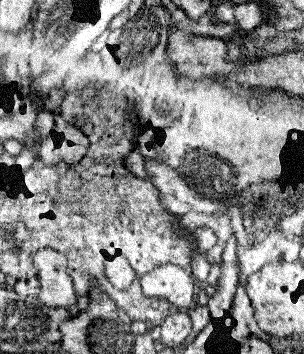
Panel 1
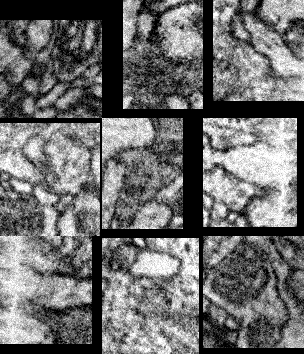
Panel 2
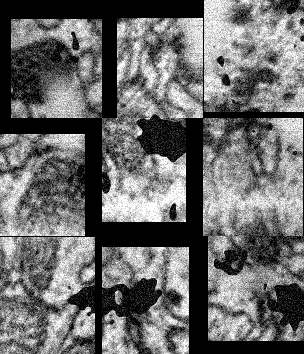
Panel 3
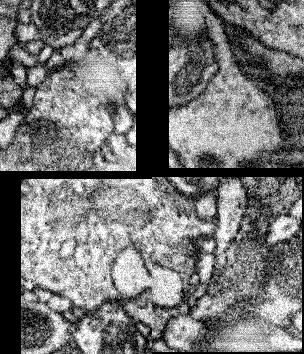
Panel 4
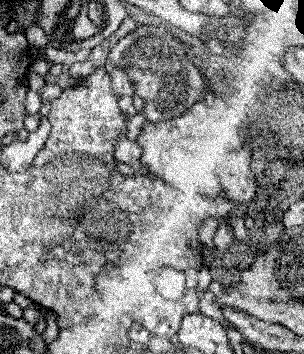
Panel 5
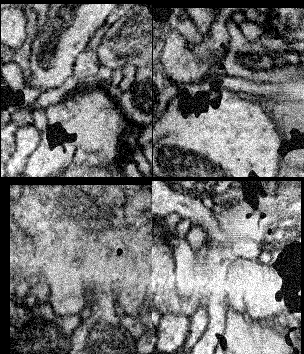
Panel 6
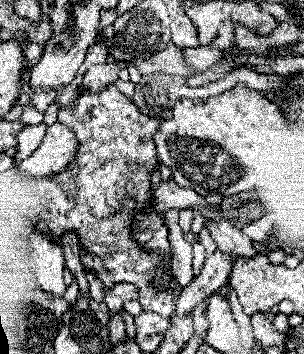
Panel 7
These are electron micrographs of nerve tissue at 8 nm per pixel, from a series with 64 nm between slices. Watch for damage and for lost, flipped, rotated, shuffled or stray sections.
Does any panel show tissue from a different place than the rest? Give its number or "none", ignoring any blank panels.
3

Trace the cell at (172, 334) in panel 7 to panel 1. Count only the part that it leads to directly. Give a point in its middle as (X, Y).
(201, 316)

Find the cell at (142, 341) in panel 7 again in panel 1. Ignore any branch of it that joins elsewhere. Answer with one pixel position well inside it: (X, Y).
(175, 329)

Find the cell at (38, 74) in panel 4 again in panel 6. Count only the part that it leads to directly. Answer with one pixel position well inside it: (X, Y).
(40, 120)

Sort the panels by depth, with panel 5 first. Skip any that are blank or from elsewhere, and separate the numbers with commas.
5, 4, 2, 1, 6, 7

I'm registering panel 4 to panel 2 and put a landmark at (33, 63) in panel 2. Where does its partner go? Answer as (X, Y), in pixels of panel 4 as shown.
(10, 27)

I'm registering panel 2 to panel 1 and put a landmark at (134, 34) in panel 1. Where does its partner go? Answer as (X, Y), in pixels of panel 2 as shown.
(233, 267)

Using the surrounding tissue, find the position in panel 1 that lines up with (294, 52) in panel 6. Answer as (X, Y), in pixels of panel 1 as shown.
(292, 35)

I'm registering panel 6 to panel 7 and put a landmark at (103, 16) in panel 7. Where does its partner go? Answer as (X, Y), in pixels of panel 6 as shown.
(98, 20)

